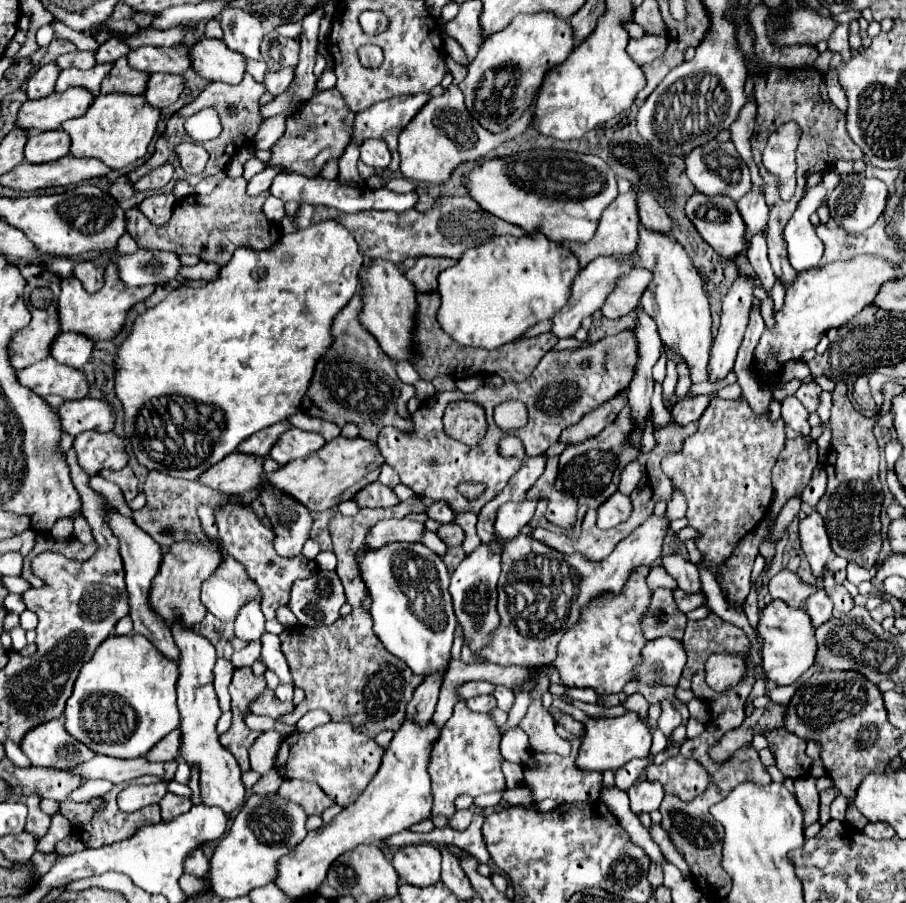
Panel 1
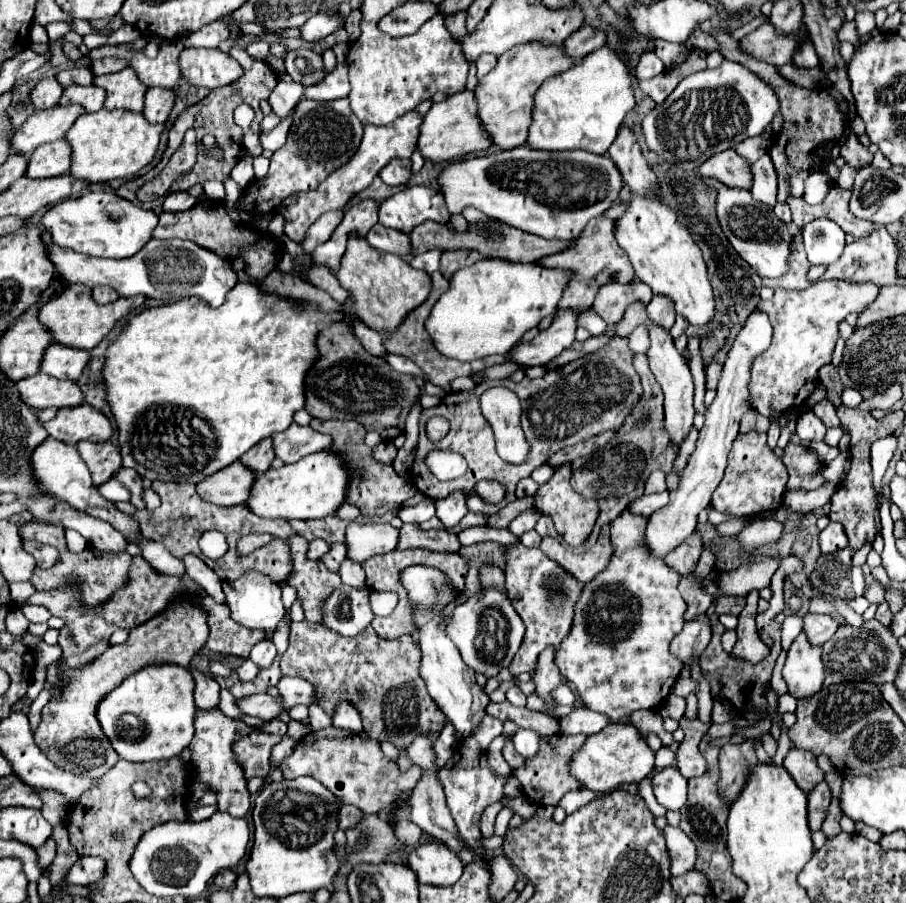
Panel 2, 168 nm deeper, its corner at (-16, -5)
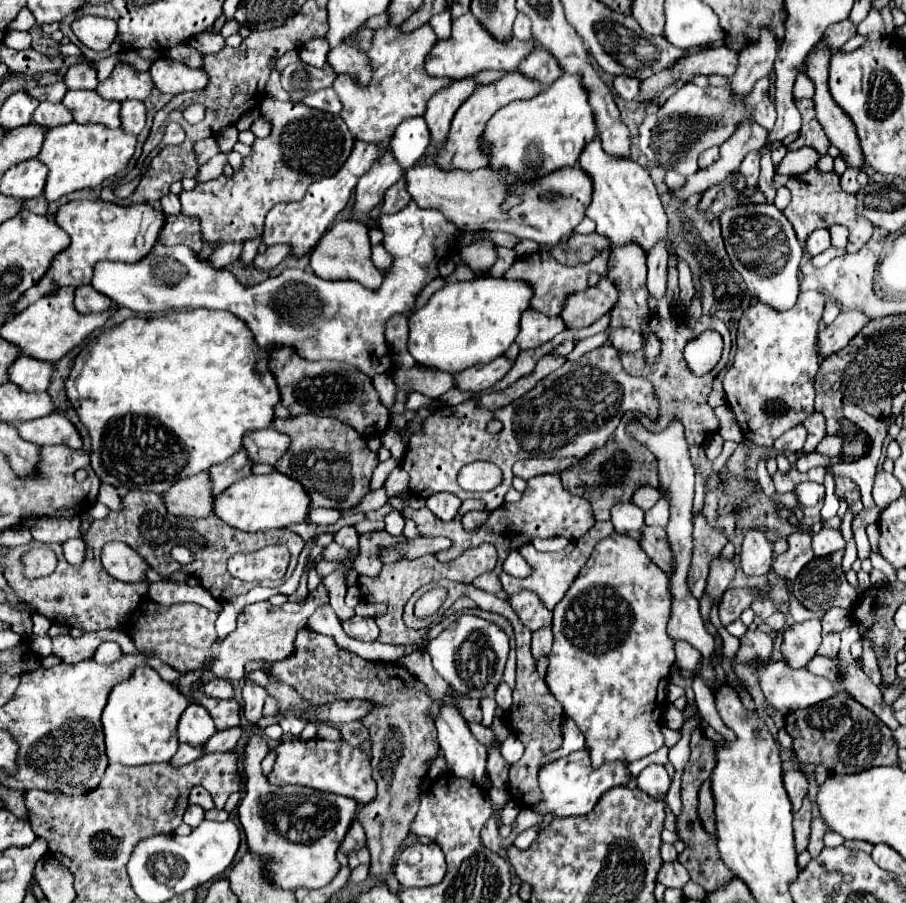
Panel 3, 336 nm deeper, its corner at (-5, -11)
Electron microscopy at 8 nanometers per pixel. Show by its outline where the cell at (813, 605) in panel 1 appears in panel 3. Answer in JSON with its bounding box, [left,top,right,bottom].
[781,619,821,669]

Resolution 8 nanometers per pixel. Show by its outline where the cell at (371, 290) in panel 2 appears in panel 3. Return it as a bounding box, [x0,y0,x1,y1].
[311,221,385,289]

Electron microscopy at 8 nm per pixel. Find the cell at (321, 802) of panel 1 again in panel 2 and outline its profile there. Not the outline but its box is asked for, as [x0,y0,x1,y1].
[338,805,362,831]

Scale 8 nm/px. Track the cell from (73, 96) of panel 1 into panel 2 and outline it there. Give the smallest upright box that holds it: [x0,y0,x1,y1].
[10,105,84,155]

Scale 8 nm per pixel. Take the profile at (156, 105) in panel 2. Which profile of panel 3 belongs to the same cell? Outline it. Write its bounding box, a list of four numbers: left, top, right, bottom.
[121,99,147,135]

